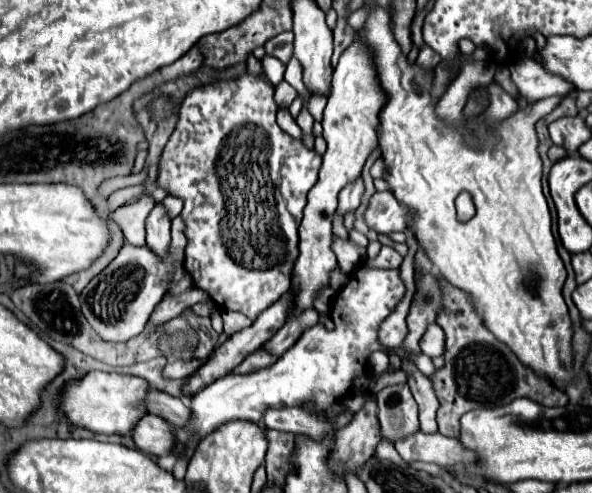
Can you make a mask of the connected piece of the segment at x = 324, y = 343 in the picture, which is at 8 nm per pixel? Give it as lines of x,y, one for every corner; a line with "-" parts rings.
363,265
357,267
333,303
333,331
315,325
307,329
301,339
289,347
271,367
247,375
227,373
215,383
209,383
205,389
191,397
191,423
187,427
175,427
179,441
177,447
183,447
183,443
195,433
199,437
205,437
227,421
247,419
259,423
267,409
311,403
315,409
325,411
333,403
347,397
353,387
353,379
367,371
367,359
371,353
383,351
387,355
399,355
401,359
407,359
405,351
383,347
377,339
379,325
395,311
405,293
407,287
399,275
399,269
367,269

